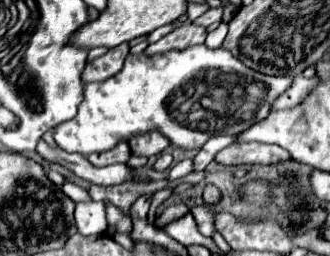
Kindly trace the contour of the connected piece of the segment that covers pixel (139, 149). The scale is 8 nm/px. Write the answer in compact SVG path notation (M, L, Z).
M150 131L146 135L136 135L134 139L128 141L132 155L144 155L144 157L152 157L162 153L170 143L166 143L166 139L162 139L162 135L158 135L158 131Z

